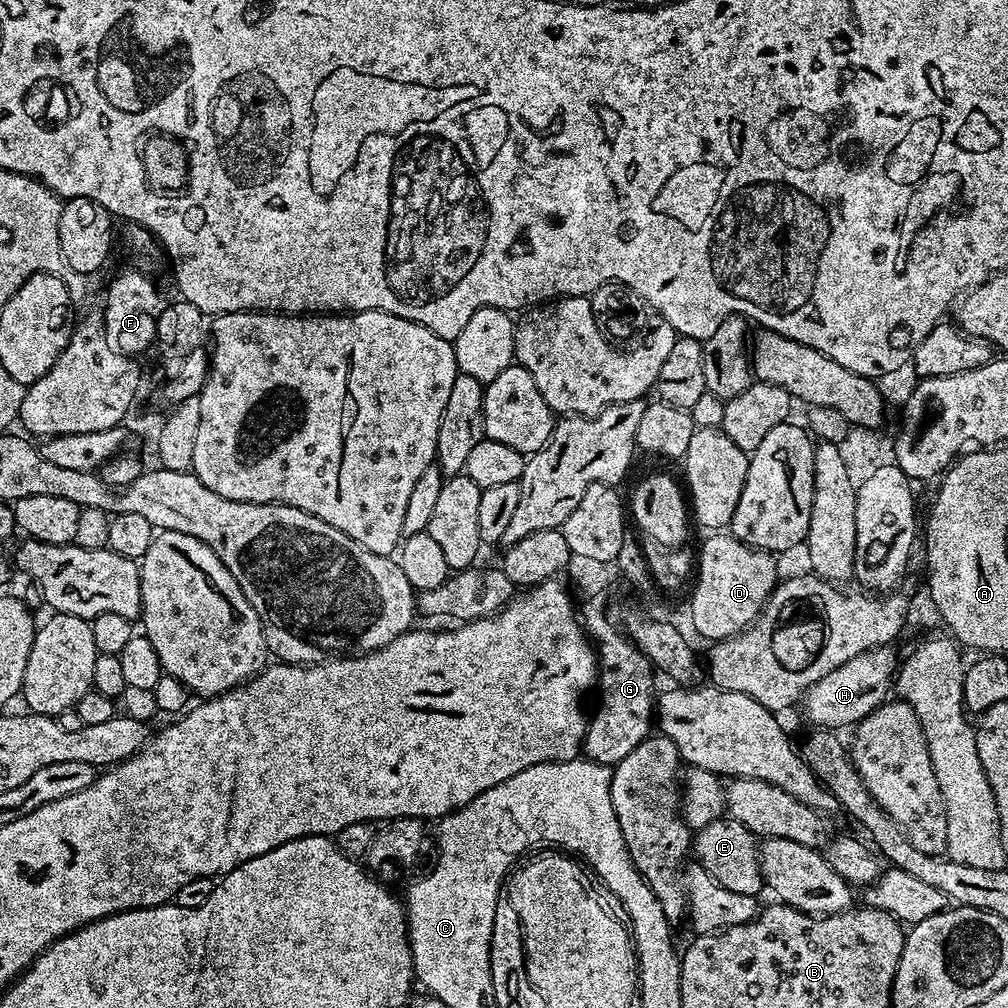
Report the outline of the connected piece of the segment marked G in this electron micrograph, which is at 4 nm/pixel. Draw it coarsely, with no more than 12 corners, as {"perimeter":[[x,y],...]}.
{"perimeter":[[583,609],[598,653],[596,713],[582,752],[614,766],[650,735],[658,699],[648,656]]}

